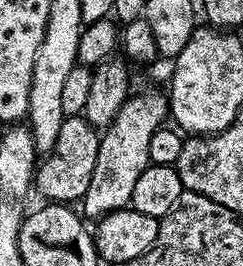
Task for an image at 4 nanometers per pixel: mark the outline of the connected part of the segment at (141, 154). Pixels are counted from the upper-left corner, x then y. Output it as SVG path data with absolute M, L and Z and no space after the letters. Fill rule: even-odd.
M147 90L144 94L128 97L127 103L117 112L113 124L102 131L97 148L97 164L93 167L93 177L89 188L81 199L81 214L84 219L98 220L114 210L125 210L131 205L133 188L141 177L141 172L151 165L149 140L157 132L169 114L169 98L166 93L158 94Z

